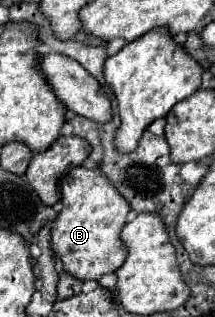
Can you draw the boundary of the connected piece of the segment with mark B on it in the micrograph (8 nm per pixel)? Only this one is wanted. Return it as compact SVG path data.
M83 166L73 168L61 180L61 194L63 210L53 224L51 246L55 256L61 258L65 272L79 280L99 280L101 276L119 270L127 258L121 230L127 224L127 214L131 212L129 202L99 168L89 170Z

